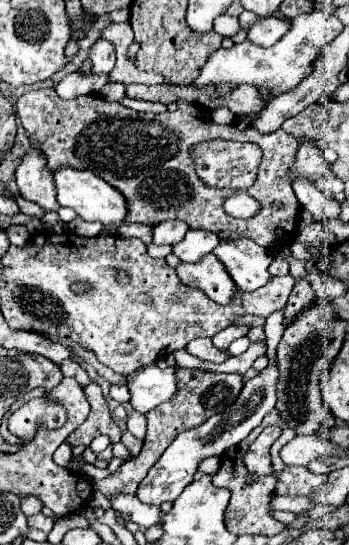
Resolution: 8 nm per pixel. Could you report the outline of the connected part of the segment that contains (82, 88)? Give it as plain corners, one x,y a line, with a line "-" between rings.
69,73
57,87
57,95
63,99
73,99
85,93
99,93
99,89
107,83
109,75
83,75
83,73

